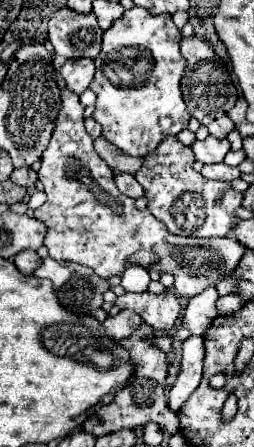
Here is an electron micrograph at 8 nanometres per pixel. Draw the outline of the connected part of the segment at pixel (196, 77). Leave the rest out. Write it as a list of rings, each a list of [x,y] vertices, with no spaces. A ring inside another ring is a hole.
[[[196,35],[182,37],[180,47],[182,47],[182,57],[186,59],[186,69],[184,69],[180,87],[182,87],[182,97],[188,105],[188,111],[194,119],[200,121],[202,127],[208,129],[212,137],[224,139],[234,129],[232,119],[228,117],[228,109],[232,109],[232,105],[238,99],[238,91],[232,83],[230,71],[226,69],[222,59],[214,53],[214,49]]]

